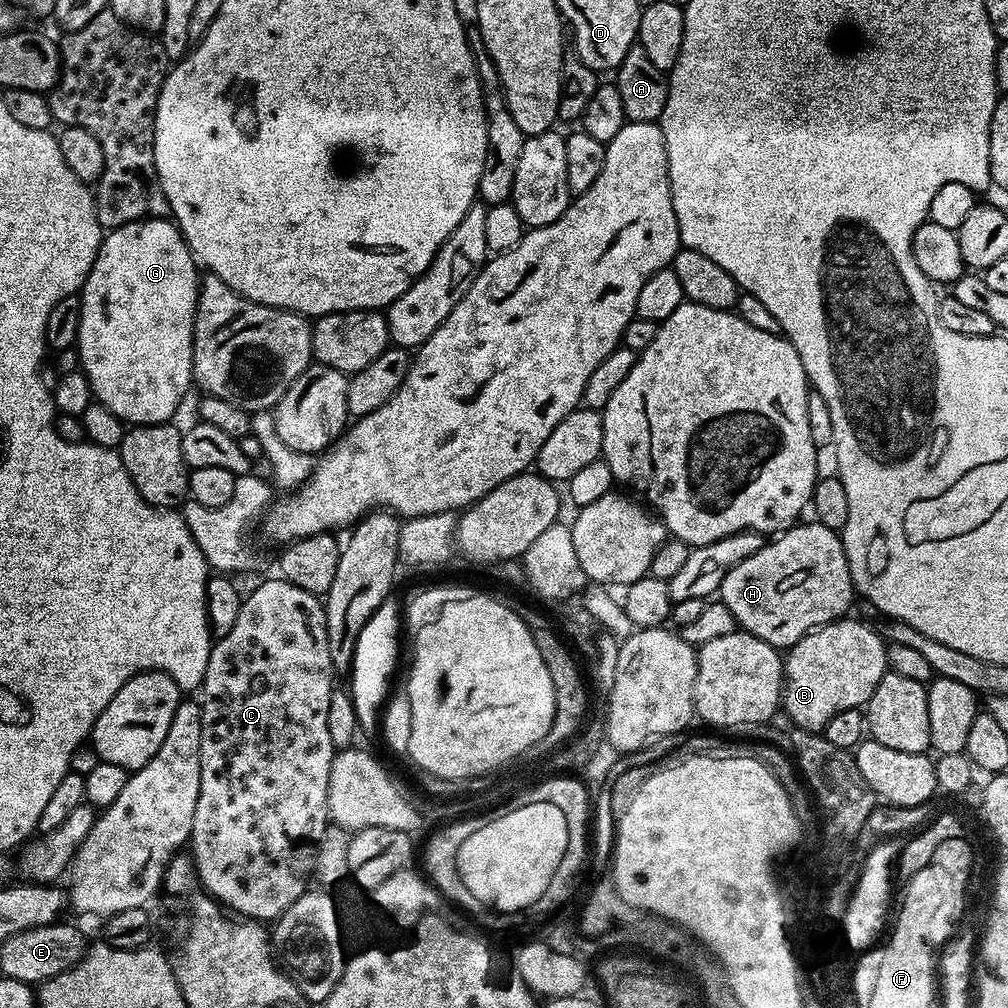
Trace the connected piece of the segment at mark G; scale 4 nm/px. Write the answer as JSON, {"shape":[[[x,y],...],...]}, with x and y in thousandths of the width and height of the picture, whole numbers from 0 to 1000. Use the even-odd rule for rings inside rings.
{"shape":[[[152,220],[104,233],[101,248],[97,248],[97,256],[93,256],[93,264],[89,264],[77,293],[81,323],[74,344],[79,351],[79,370],[85,374],[91,396],[105,399],[124,419],[168,416],[182,397],[184,400],[188,389],[187,381],[191,380],[190,310],[194,272],[191,255],[176,227]]]}

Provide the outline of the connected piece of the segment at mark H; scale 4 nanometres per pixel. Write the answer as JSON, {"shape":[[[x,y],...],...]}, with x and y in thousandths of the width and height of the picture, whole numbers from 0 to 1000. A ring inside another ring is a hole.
{"shape":[[[791,514],[776,526],[750,536],[712,573],[708,587],[728,609],[731,620],[744,629],[763,637],[784,634],[794,623],[834,606],[837,586],[842,586],[841,570],[835,558],[833,539],[826,525],[815,522],[805,514]]]}

